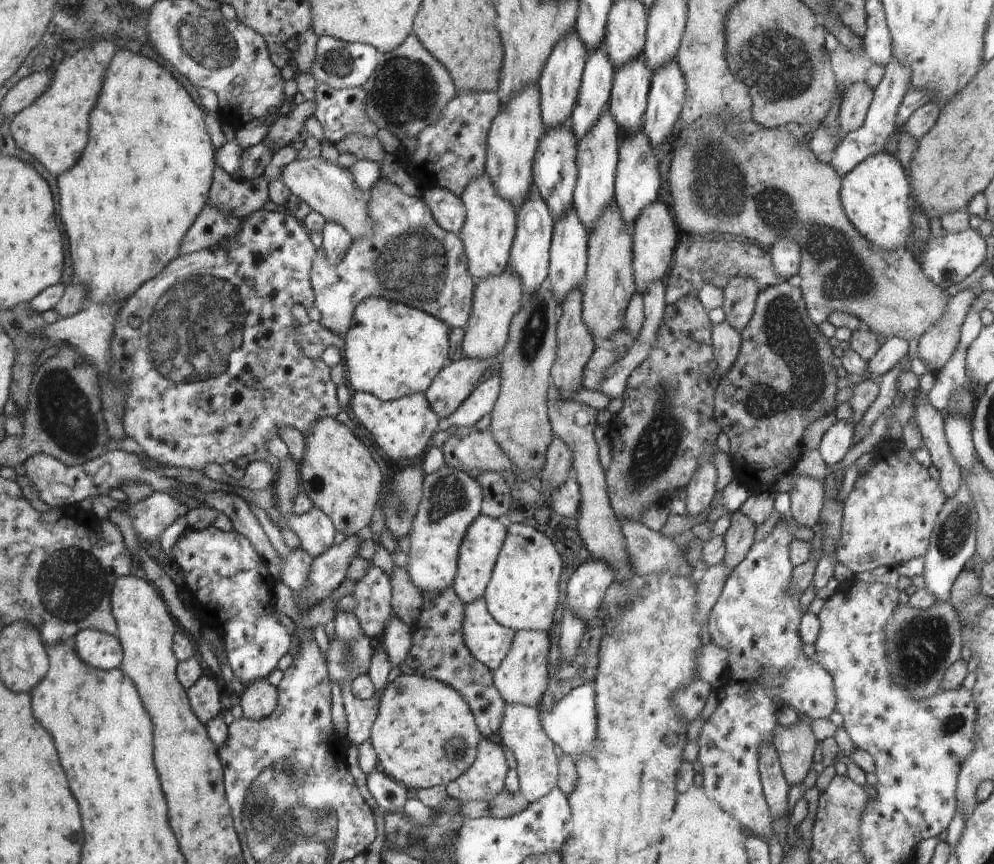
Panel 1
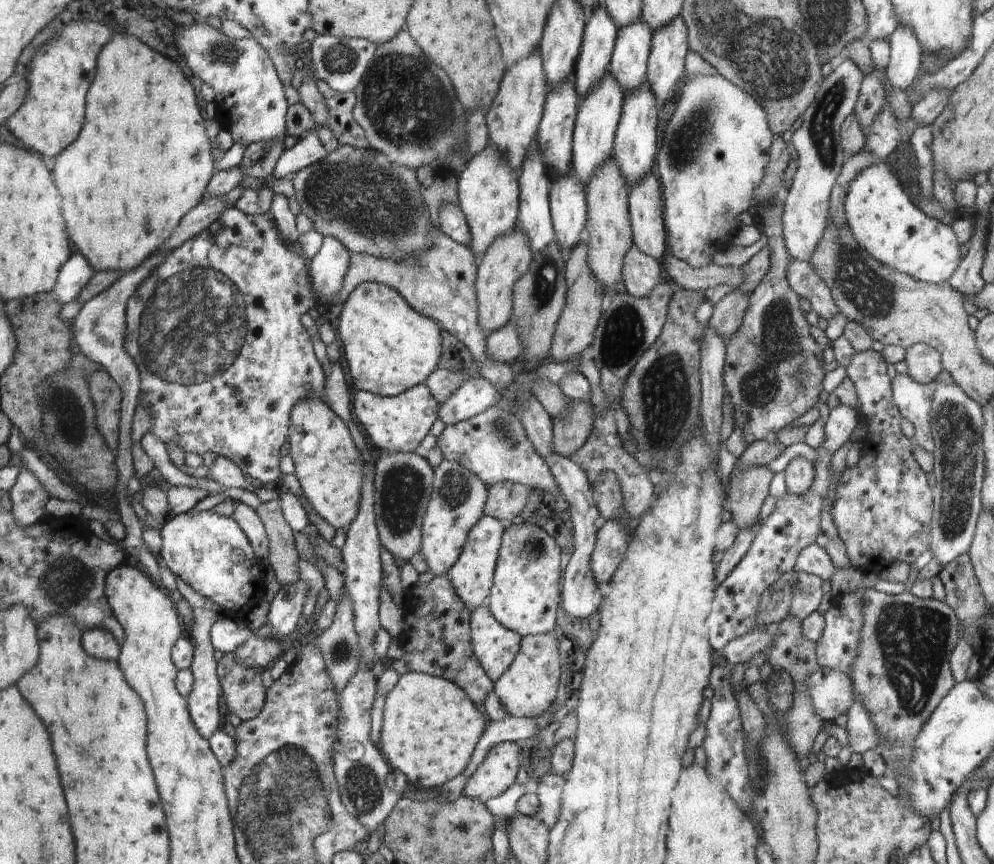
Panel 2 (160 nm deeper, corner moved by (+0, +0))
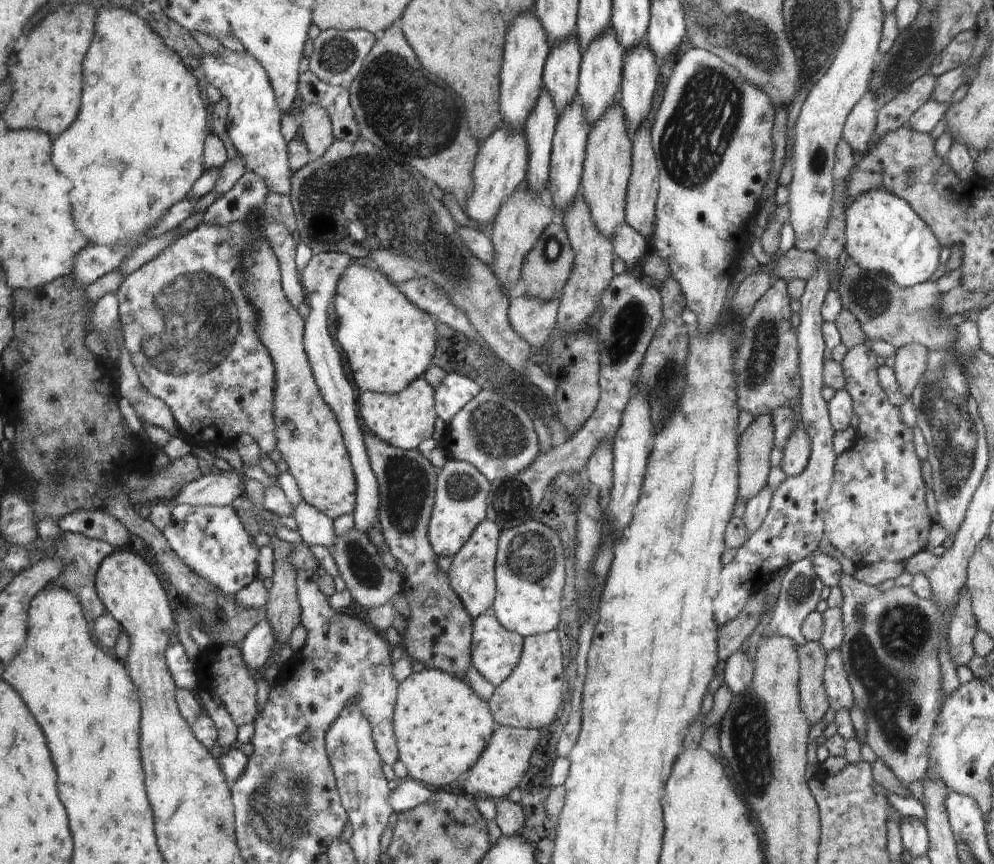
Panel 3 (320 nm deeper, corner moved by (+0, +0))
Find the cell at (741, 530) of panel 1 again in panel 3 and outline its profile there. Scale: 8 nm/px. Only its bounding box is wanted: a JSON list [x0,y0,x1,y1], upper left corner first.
[740,415,774,499]

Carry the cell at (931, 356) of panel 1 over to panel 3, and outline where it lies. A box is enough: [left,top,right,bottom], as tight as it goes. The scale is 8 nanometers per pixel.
[893,343,928,399]

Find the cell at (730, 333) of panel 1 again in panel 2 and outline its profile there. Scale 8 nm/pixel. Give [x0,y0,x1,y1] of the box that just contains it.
[708,288,749,341]

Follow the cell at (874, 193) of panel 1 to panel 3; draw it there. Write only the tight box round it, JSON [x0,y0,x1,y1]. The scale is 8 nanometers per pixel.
[845,188,940,288]

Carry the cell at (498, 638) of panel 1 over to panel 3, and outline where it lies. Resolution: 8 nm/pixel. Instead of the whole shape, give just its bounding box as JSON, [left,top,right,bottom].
[471,614,522,686]

